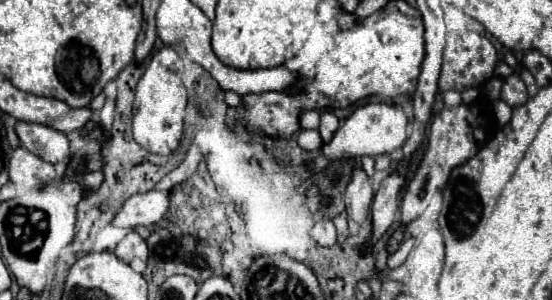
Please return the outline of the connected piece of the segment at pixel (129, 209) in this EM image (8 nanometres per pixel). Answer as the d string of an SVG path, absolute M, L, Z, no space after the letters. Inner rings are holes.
M152 189L140 195L132 195L124 203L124 209L120 209L120 213L114 217L112 225L130 227L130 229L138 225L154 225L164 217L168 205L170 205L170 195L166 191Z

